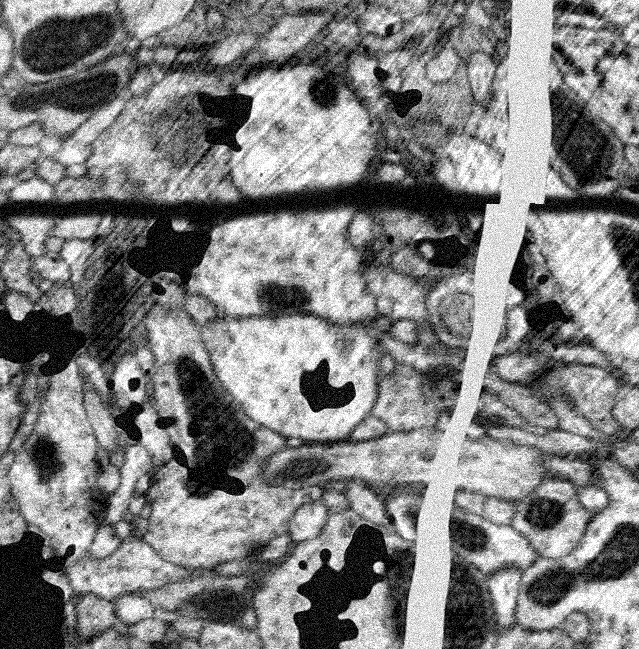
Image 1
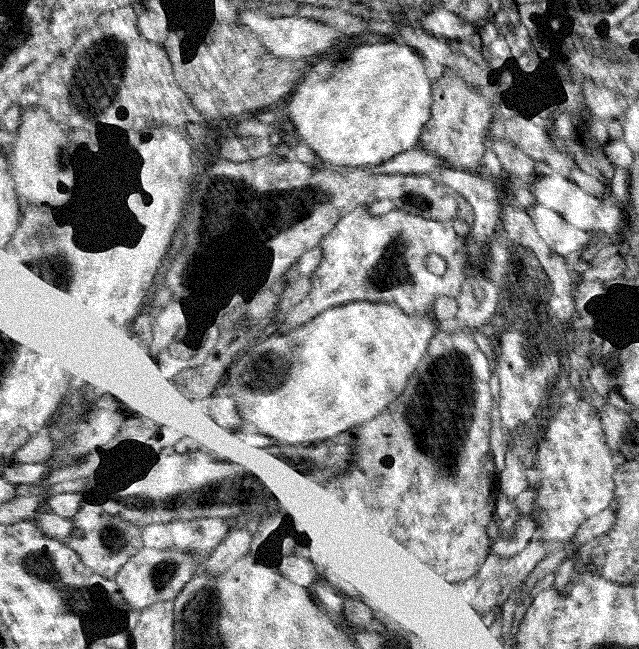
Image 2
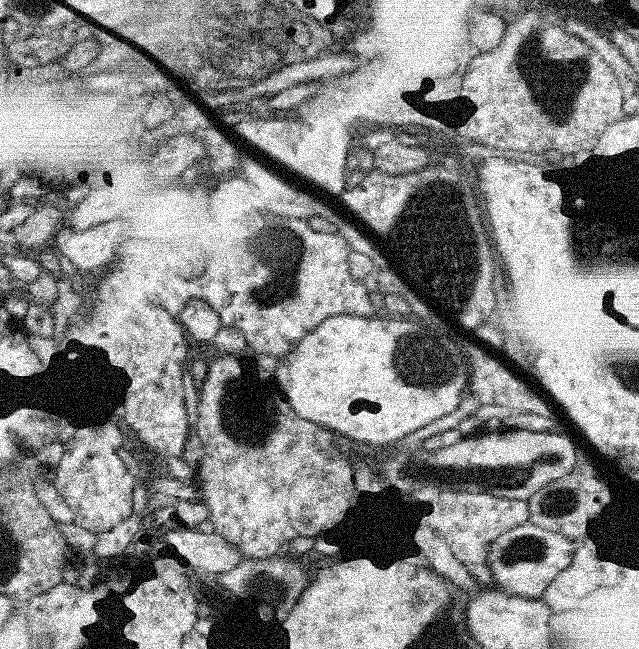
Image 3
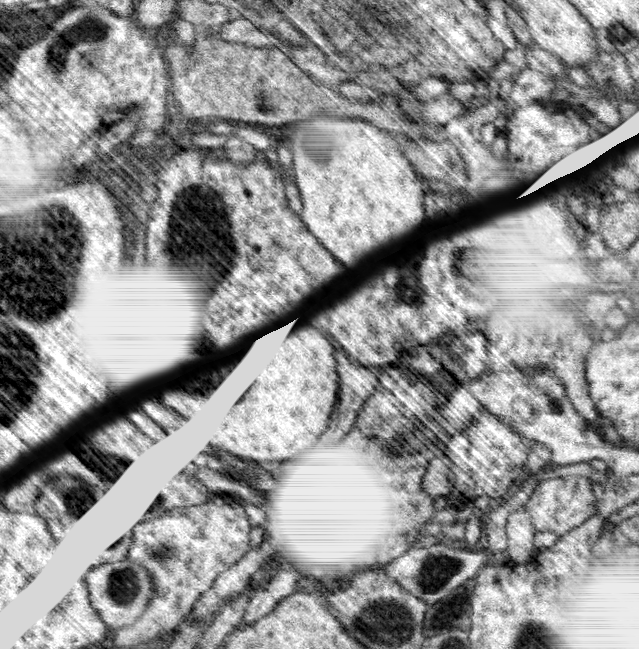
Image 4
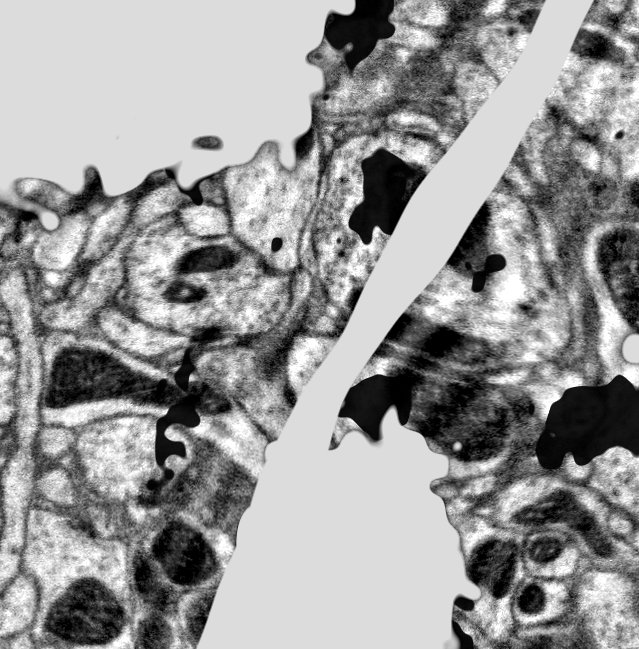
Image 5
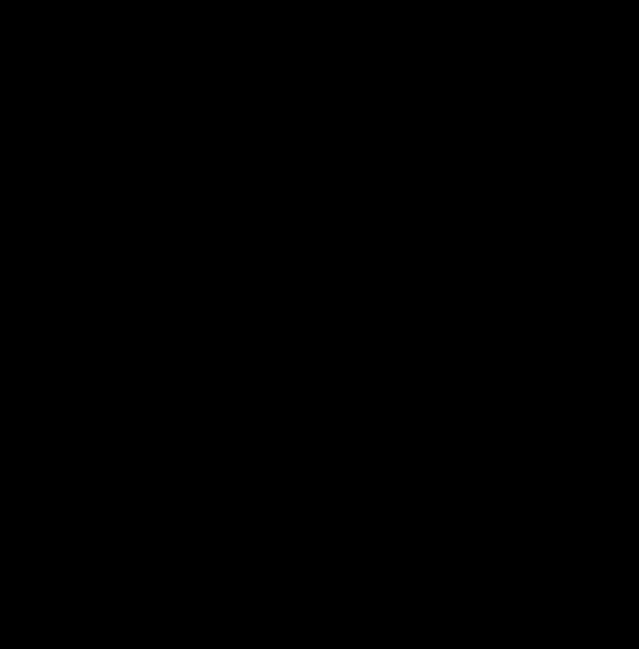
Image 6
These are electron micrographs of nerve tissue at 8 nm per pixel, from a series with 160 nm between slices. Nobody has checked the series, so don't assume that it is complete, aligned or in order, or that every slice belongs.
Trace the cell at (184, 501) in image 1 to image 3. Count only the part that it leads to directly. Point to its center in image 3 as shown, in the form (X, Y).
(268, 477)

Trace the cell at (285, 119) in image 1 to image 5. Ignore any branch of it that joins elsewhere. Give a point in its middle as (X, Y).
(276, 179)

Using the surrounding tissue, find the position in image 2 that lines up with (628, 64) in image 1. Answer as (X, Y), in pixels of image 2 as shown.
(36, 21)

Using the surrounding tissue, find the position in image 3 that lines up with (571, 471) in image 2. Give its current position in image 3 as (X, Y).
(101, 466)

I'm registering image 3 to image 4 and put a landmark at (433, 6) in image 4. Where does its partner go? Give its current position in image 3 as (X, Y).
(185, 18)

